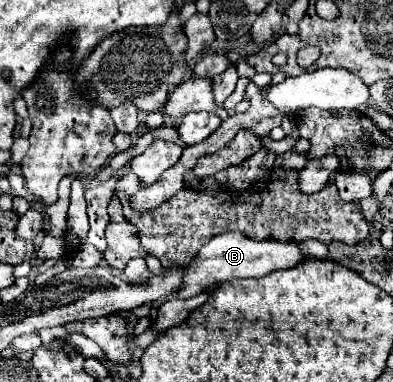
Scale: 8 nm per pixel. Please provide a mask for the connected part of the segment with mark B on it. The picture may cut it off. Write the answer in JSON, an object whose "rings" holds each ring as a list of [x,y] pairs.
{"rings":[[[223,232],[209,240],[199,254],[185,268],[185,276],[181,288],[177,290],[179,298],[191,298],[195,294],[211,290],[215,284],[229,282],[231,278],[261,278],[273,270],[289,268],[299,264],[303,258],[297,242],[281,242],[281,240],[251,240],[241,236],[241,232]]]}

